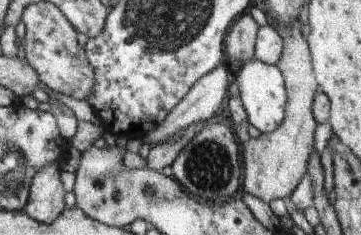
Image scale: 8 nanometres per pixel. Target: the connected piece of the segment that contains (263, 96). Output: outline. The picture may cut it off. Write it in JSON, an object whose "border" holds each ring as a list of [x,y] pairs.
{"border":[[[256,58],[245,63],[236,73],[239,96],[243,102],[249,123],[258,128],[262,134],[275,131],[284,120],[287,92],[282,71],[277,65],[269,65]]]}

